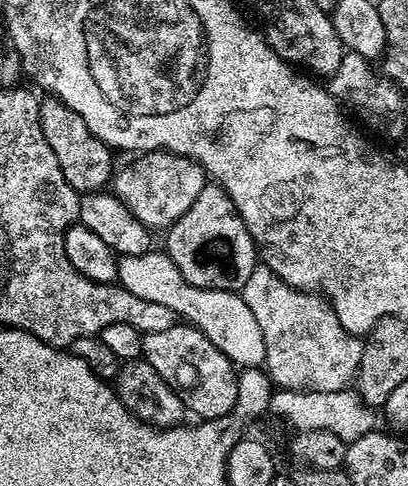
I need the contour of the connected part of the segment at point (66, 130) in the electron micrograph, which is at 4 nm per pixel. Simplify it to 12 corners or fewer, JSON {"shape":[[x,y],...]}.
{"shape":[[40,100],[61,175],[80,195],[108,188],[112,150],[72,109]]}

